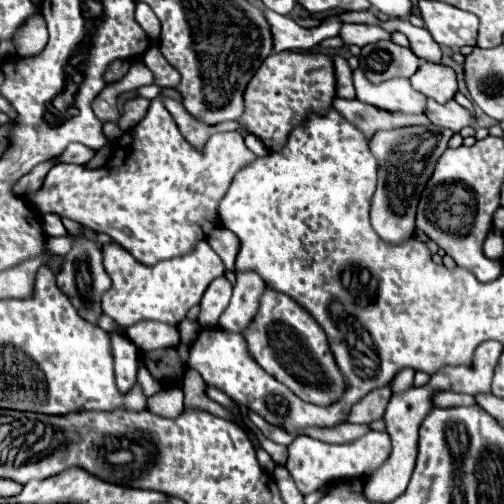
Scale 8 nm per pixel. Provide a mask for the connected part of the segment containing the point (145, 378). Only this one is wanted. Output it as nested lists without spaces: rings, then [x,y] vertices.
[[[140,368],[140,386],[142,386],[142,390],[144,390],[146,396],[152,396],[158,390],[162,390],[162,384],[154,382],[154,378],[150,376],[150,372],[146,368]]]

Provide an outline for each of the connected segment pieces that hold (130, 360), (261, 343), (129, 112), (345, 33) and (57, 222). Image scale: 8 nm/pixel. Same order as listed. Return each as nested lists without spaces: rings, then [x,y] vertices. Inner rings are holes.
[[[110,332],[112,348],[114,348],[114,370],[116,382],[122,392],[128,392],[132,384],[136,384],[136,368],[138,368],[138,348],[122,336],[120,332]],[[124,382],[124,384],[122,384]]]
[[[266,288],[260,310],[252,320],[252,326],[248,326],[248,334],[244,334],[244,338],[254,360],[304,402],[330,406],[344,396],[346,382],[322,326],[310,316],[308,310],[298,306],[298,302],[286,294]]]
[[[132,98],[124,104],[124,112],[122,112],[122,118],[118,122],[118,126],[122,130],[130,130],[132,126],[136,126],[136,122],[140,122],[140,118],[144,118],[146,114],[146,108],[148,108],[148,100],[146,98]]]
[[[344,24],[340,28],[340,38],[344,44],[356,44],[356,46],[366,46],[378,40],[388,40],[390,34],[382,30],[380,26],[368,26],[368,24]]]
[[[44,214],[42,216],[42,226],[44,226],[44,232],[48,236],[60,236],[60,234],[66,234],[66,228],[62,224],[62,218],[58,214]]]

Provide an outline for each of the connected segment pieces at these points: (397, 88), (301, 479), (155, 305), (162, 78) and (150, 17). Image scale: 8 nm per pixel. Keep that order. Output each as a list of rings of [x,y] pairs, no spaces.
[[[360,68],[354,70],[356,98],[392,114],[422,114],[426,110],[426,96],[416,92],[406,78],[390,78],[372,84]]]
[[[370,430],[366,436],[358,438],[352,444],[326,444],[320,440],[312,440],[306,434],[298,434],[292,444],[288,446],[288,462],[286,468],[290,470],[296,486],[300,492],[310,494],[320,486],[334,482],[338,478],[368,478],[374,470],[388,460],[392,449],[392,440],[386,432]]]
[[[200,242],[200,246],[184,258],[172,258],[172,262],[158,262],[156,266],[136,262],[117,243],[104,245],[102,251],[104,268],[112,280],[112,288],[102,298],[102,310],[124,328],[140,320],[178,326],[186,318],[186,312],[200,304],[208,284],[224,274],[224,262],[208,242]]]
[[[150,46],[146,52],[144,52],[144,58],[146,66],[152,70],[154,74],[154,84],[156,86],[168,86],[168,88],[176,88],[180,84],[180,74],[166,62],[166,58],[160,54],[158,46]]]
[[[144,2],[136,4],[136,20],[144,28],[144,32],[150,36],[150,40],[156,42],[160,36],[160,20],[156,18],[156,14],[152,12],[152,8],[148,4],[144,4]]]

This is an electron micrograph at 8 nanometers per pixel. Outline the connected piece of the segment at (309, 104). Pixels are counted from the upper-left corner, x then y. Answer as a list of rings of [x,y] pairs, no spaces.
[[[272,52],[246,86],[244,114],[240,116],[240,120],[210,126],[188,114],[188,110],[184,110],[182,104],[174,100],[164,100],[164,102],[168,112],[176,120],[180,132],[184,134],[184,138],[192,142],[196,148],[204,146],[206,138],[210,138],[216,132],[246,128],[250,134],[258,136],[270,152],[276,152],[284,148],[290,132],[296,126],[304,124],[310,114],[318,114],[318,116],[326,114],[326,110],[330,110],[334,96],[336,96],[334,66],[328,56],[310,54],[310,52]]]

